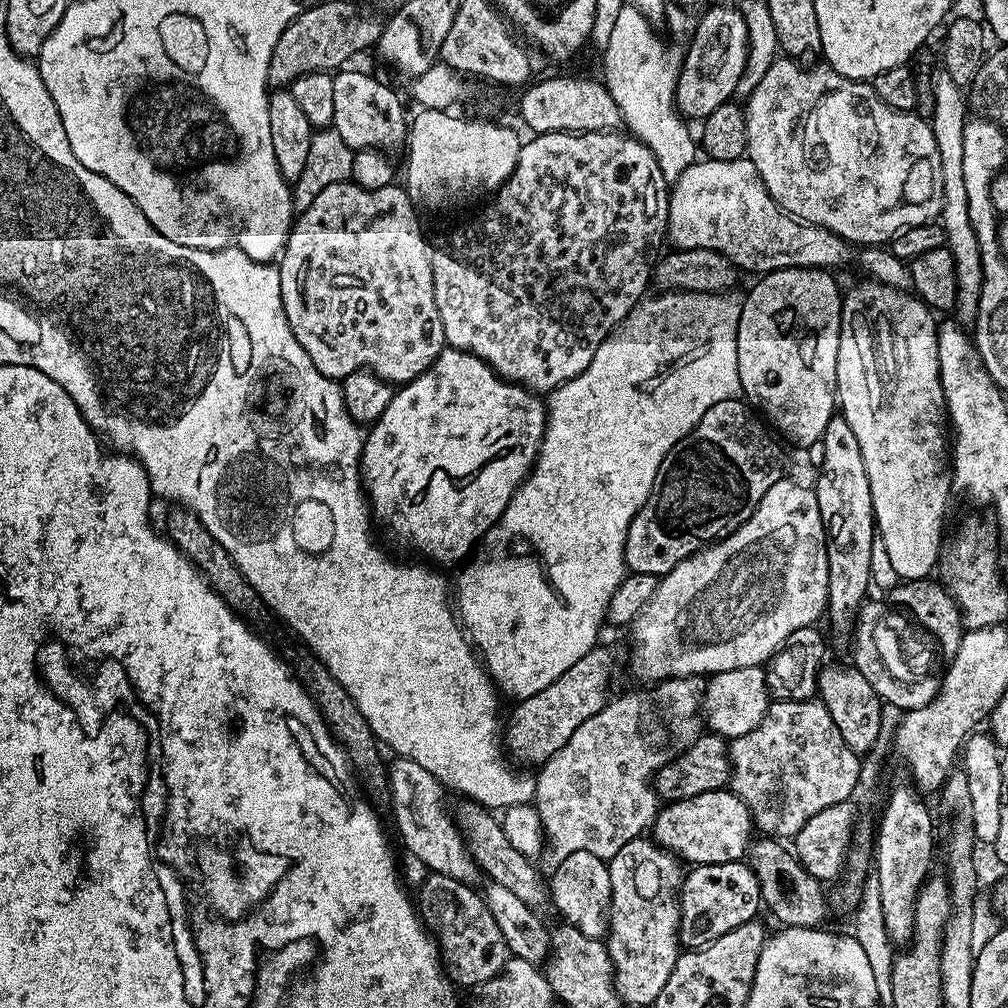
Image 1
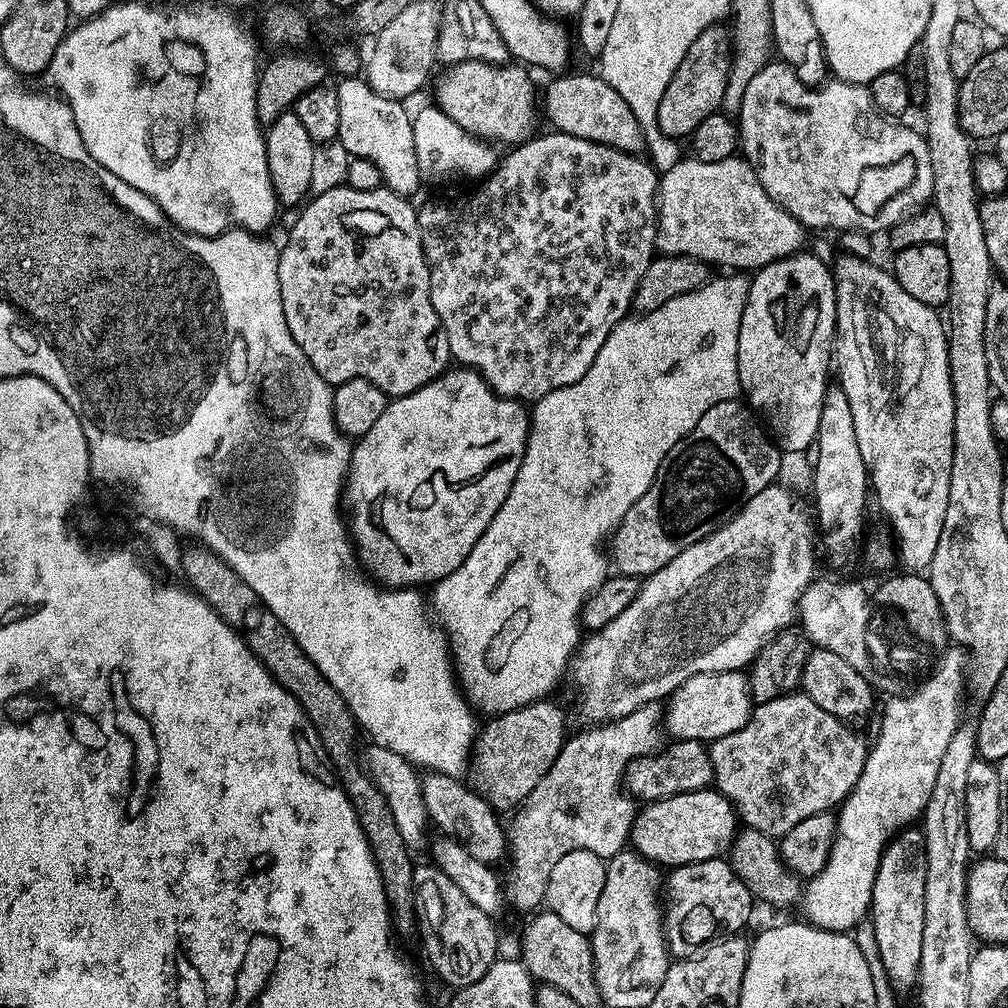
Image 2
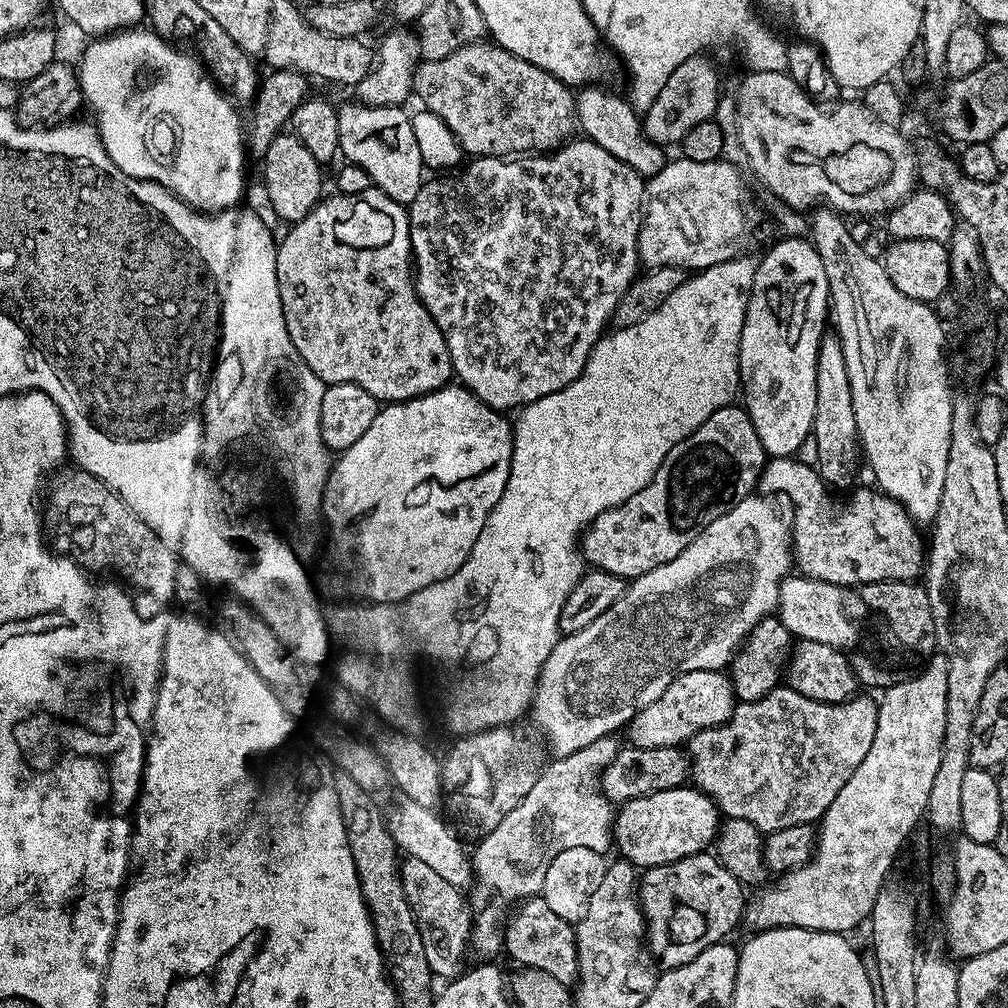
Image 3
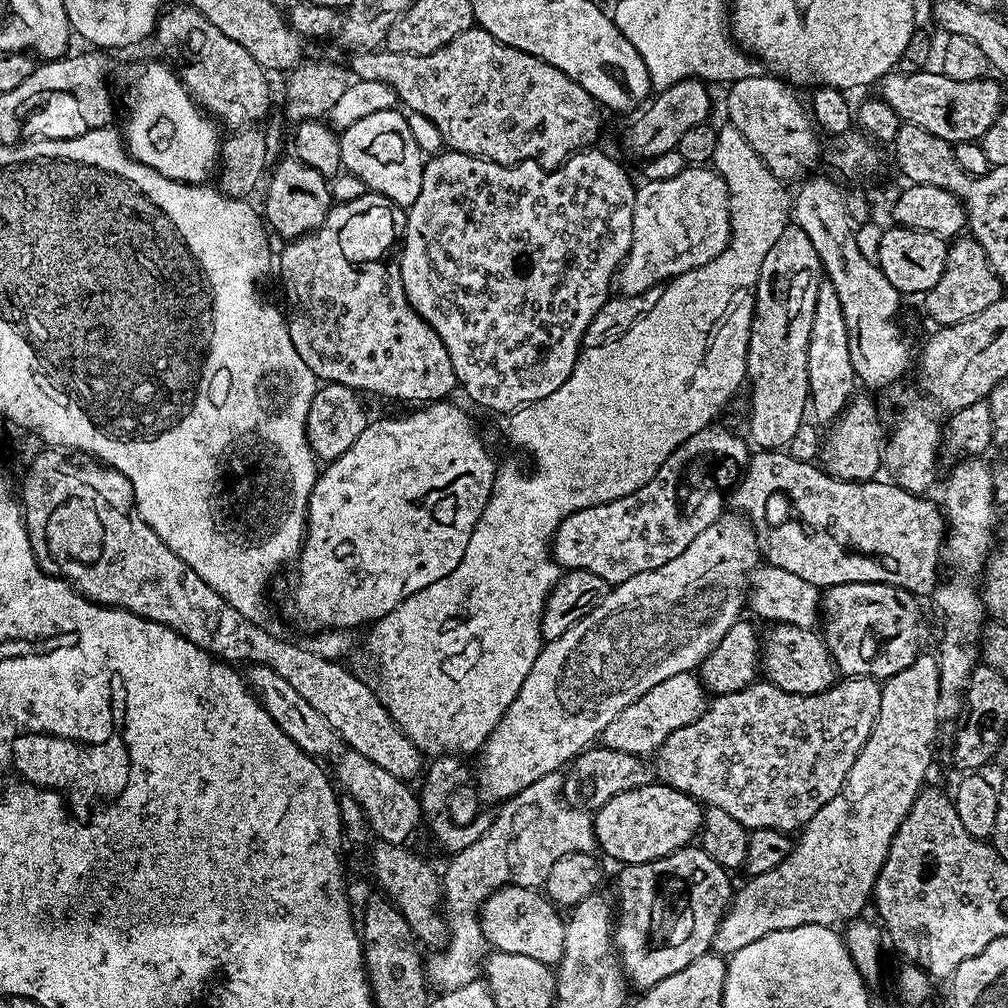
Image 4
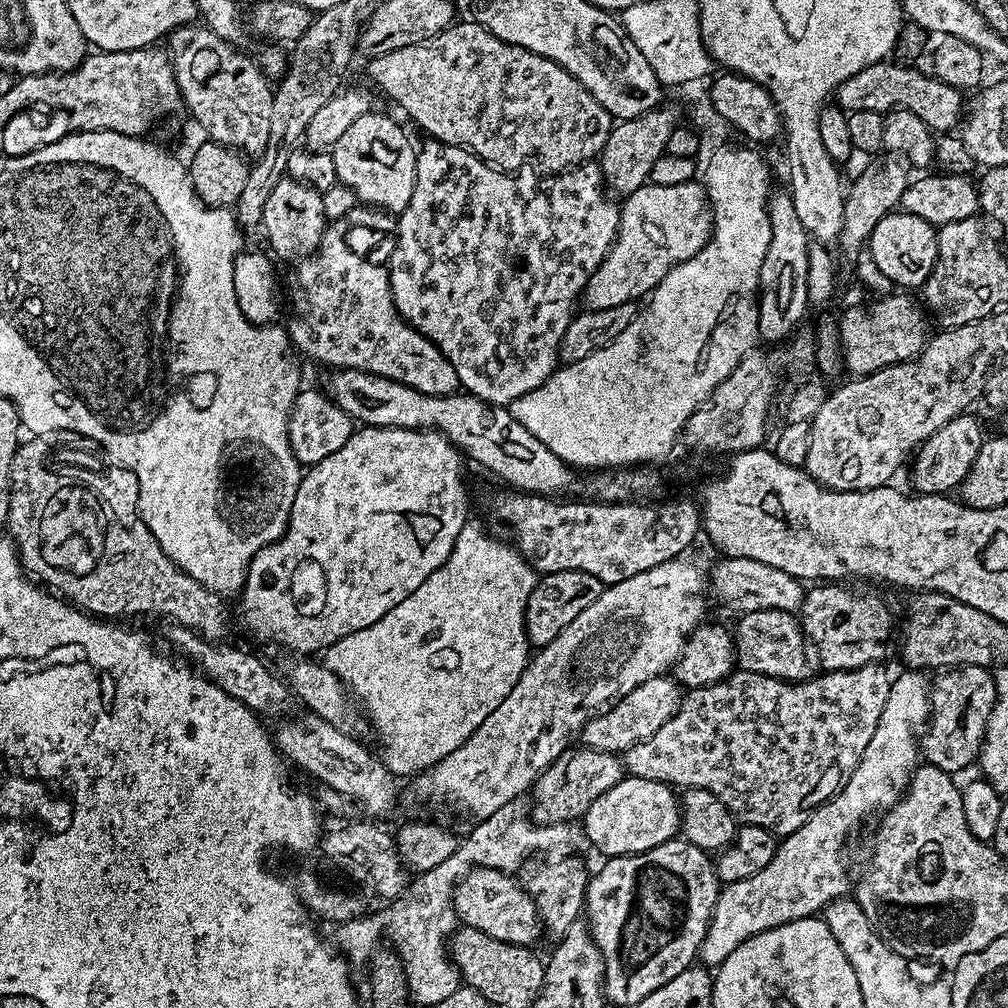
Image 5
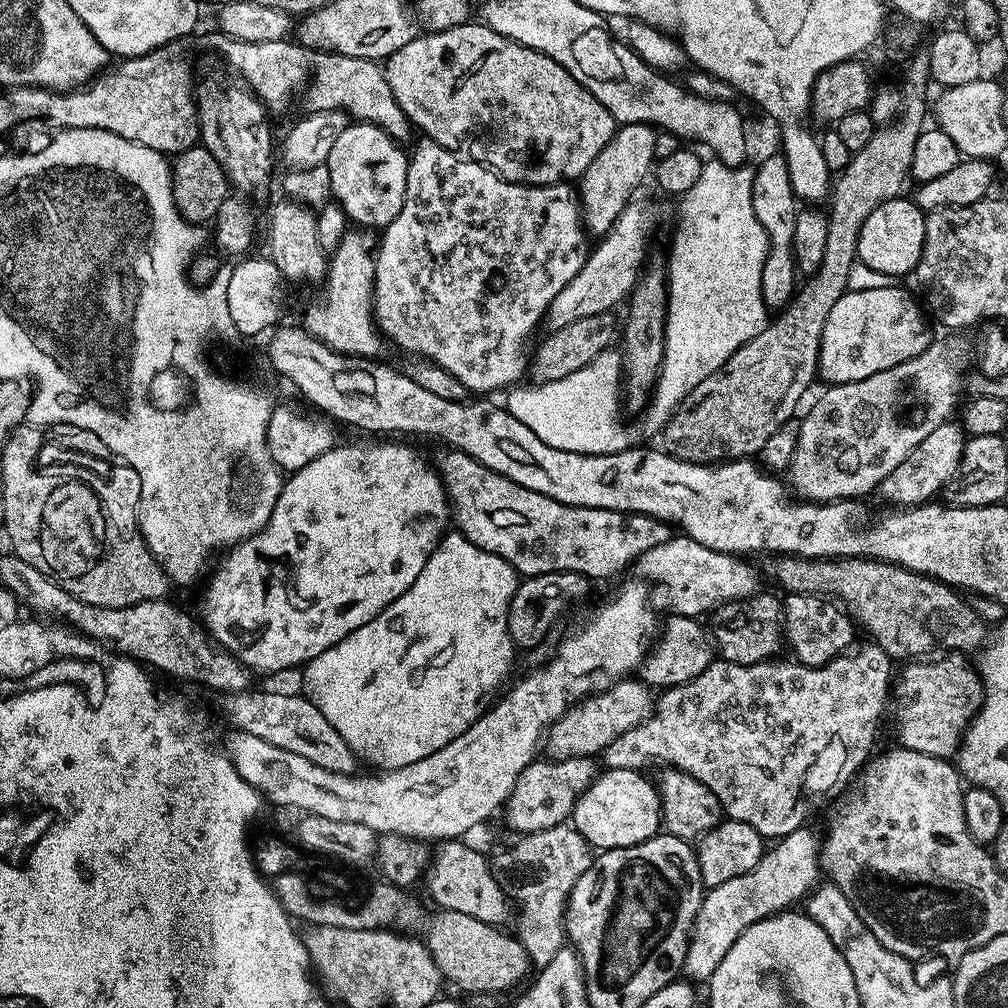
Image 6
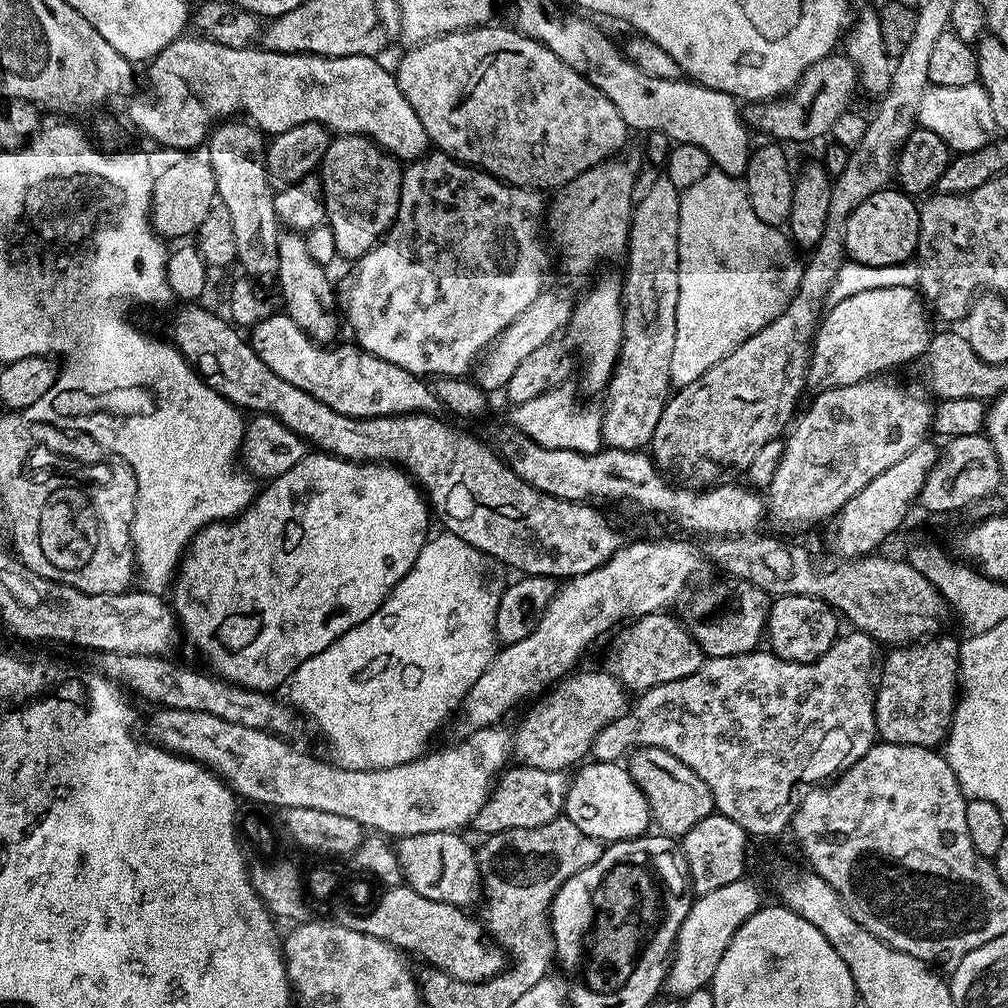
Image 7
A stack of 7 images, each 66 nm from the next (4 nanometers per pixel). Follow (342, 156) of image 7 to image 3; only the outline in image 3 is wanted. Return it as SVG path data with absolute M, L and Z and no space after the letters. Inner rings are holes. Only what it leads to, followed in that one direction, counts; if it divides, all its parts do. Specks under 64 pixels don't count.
M353 102L353 104L340 104L338 111L338 134L340 135L339 155L349 164L362 166L366 174L370 174L373 185L379 191L384 192L390 198L394 198L399 204L411 206L418 198L418 190L426 179L424 159L418 150L418 138L414 138L412 129L412 116L404 113L403 107L387 108L386 106L370 106Z

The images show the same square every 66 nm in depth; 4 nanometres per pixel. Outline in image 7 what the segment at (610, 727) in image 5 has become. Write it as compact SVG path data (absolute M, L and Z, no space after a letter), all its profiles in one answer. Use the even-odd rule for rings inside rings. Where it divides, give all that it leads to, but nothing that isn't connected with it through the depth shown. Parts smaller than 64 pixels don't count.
M611 671L608 672L580 672L569 674L551 689L552 700L540 704L520 724L520 729L515 729L512 742L512 752L521 765L526 768L538 770L558 770L563 772L579 765L592 751L594 738L610 722L614 722L624 715L630 704L630 696L623 684Z

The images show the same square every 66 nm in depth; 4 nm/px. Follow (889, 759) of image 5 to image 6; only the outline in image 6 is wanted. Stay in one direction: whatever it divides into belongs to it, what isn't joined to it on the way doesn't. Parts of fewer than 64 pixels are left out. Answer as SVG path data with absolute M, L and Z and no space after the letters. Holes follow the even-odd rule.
M801 826L790 834L779 837L776 844L767 849L764 857L746 874L738 874L738 878L729 878L722 886L707 889L704 901L696 915L696 924L692 928L692 937L688 940L688 949L682 969L689 981L707 982L712 979L714 970L718 970L718 962L726 958L726 950L738 942L738 938L754 922L762 922L767 916L779 916L805 899L816 887L822 876L820 867L819 835Z

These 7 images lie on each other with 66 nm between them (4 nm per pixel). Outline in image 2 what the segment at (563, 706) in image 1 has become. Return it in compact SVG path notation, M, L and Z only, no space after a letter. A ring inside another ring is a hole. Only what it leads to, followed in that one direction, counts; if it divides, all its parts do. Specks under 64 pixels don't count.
M541 698L536 700L534 703L527 704L525 707L516 708L514 711L508 711L504 713L499 713L494 717L491 717L491 720L485 727L481 727L481 730L477 733L477 737L473 743L473 755L470 760L469 767L469 777L474 777L474 782L472 781L473 789L479 792L481 795L484 795L488 804L491 805L493 809L497 812L503 812L503 810L513 811L516 807L519 807L522 804L526 797L528 797L534 790L535 786L545 777L547 770L550 770L550 766L554 764L554 759L561 752L561 748L564 745L564 741L567 739L568 730L566 730L566 714L563 708L552 702L550 698Z

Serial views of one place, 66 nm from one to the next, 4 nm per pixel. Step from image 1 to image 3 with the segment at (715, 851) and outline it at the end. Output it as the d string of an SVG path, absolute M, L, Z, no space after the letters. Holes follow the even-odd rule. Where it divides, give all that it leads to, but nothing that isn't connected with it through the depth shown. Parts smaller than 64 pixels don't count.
M681 786L619 805L612 821L612 838L615 851L620 851L617 853L623 859L647 870L705 851L715 841L721 823L722 813L714 800L695 786Z

